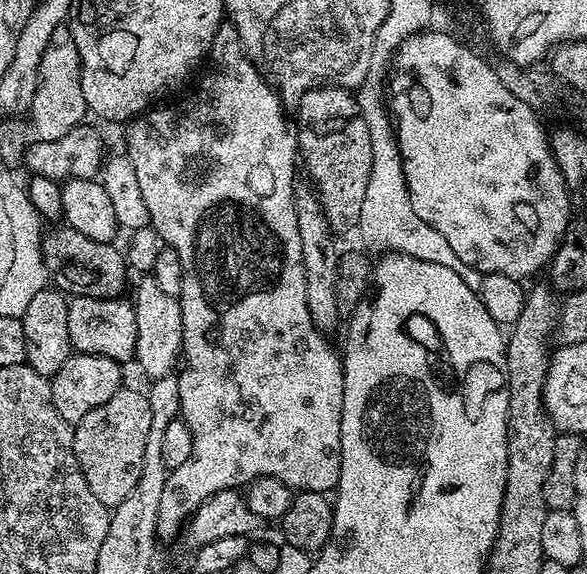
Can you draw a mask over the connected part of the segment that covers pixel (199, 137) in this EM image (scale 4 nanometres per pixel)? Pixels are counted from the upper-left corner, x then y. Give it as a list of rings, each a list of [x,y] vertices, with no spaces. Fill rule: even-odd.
[[[226,20],[219,26],[210,45],[208,62],[214,67],[199,80],[198,87],[179,106],[147,109],[129,123],[130,131],[126,134],[124,150],[125,157],[132,160],[132,168],[136,168],[136,181],[140,183],[140,192],[144,192],[144,204],[148,204],[150,225],[161,236],[163,243],[172,247],[176,256],[180,256],[180,268],[184,268],[180,295],[183,316],[181,353],[184,358],[186,354],[186,362],[190,366],[184,367],[177,379],[180,418],[192,432],[192,456],[184,460],[180,468],[167,473],[166,483],[160,493],[162,514],[166,514],[166,518],[162,518],[162,526],[166,526],[166,522],[174,522],[174,526],[180,531],[185,523],[183,514],[186,514],[186,510],[194,513],[196,508],[200,508],[200,504],[204,504],[221,490],[242,488],[255,482],[257,478],[275,478],[298,492],[311,490],[317,494],[326,494],[337,487],[342,471],[342,359],[339,351],[334,351],[322,339],[325,338],[323,331],[314,327],[312,316],[308,312],[300,228],[294,211],[294,162],[296,166],[298,136],[291,119],[289,122],[282,111],[283,99],[277,89],[263,78],[244,52],[233,22]]]

